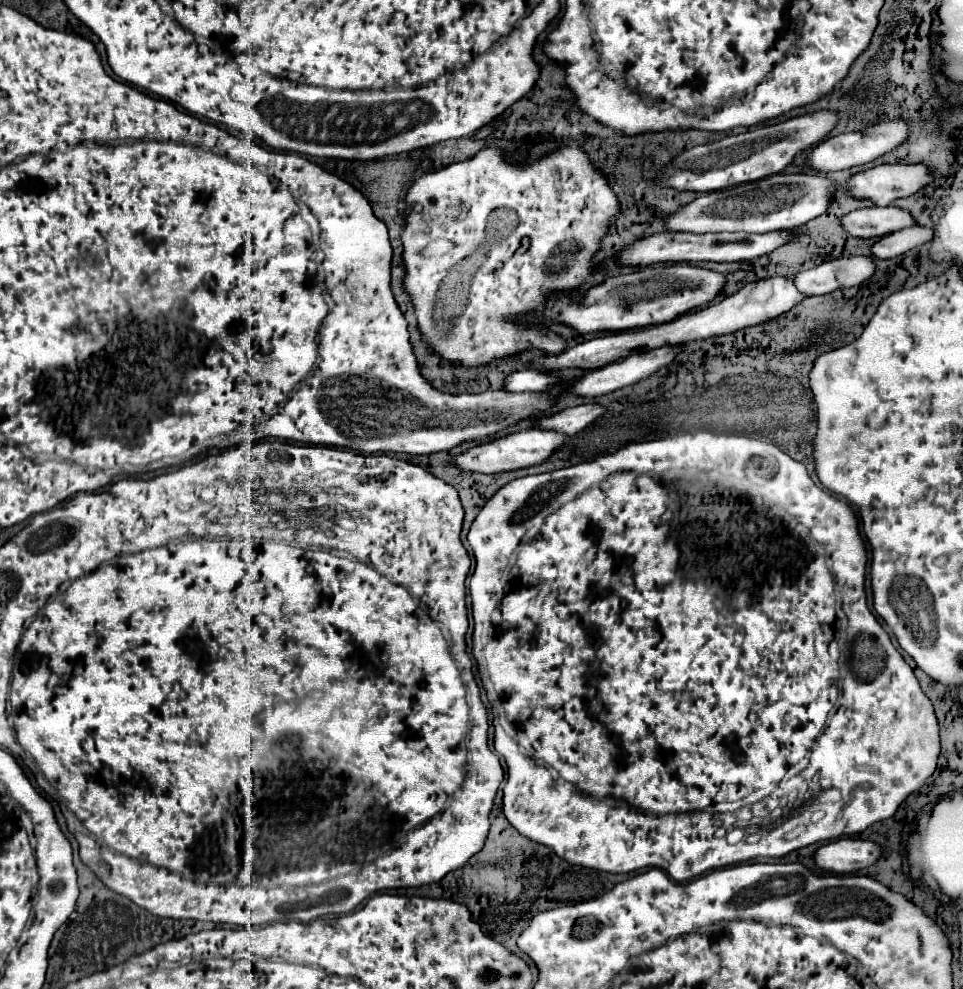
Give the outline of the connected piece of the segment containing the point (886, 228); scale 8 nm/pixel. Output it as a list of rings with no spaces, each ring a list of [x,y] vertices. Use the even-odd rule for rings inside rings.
[[[886,206],[886,208],[858,208],[842,216],[842,230],[854,238],[880,238],[890,232],[914,226],[910,212]]]

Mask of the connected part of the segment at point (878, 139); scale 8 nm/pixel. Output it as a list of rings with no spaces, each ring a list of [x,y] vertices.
[[[892,120],[892,122],[882,122],[878,126],[872,126],[868,130],[862,132],[848,132],[848,134],[838,134],[834,138],[826,138],[820,144],[816,144],[808,154],[804,164],[818,174],[826,174],[826,172],[836,172],[836,170],[848,170],[854,166],[862,166],[868,164],[872,160],[876,160],[878,156],[894,150],[898,144],[902,144],[908,136],[908,124],[904,120]]]

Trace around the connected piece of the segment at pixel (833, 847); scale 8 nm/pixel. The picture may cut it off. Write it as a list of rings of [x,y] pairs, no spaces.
[[[840,838],[820,846],[814,854],[814,864],[822,872],[852,874],[872,866],[880,856],[880,848],[868,840]]]

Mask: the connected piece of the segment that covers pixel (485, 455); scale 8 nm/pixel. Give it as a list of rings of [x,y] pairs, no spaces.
[[[522,430],[522,432],[514,432],[490,442],[482,442],[458,456],[452,458],[452,464],[458,466],[460,470],[466,472],[482,472],[482,474],[496,474],[496,472],[506,472],[506,470],[516,470],[516,468],[526,468],[532,464],[540,464],[544,462],[558,446],[562,446],[566,440],[564,434],[560,432],[550,432],[550,430]]]

